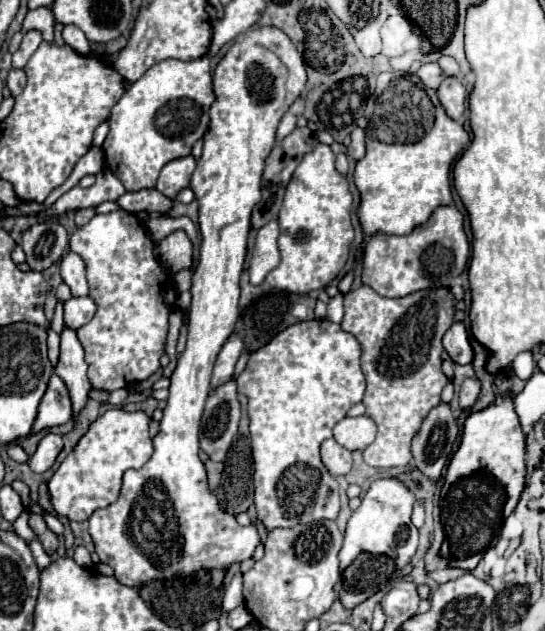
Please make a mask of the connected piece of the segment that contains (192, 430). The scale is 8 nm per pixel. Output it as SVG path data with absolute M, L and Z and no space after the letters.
M274 26L252 28L248 34L238 38L218 62L212 74L212 86L216 100L210 106L210 126L204 134L202 156L190 180L190 188L200 204L202 244L198 264L192 274L186 350L178 358L178 366L170 378L170 396L164 408L164 418L160 420L160 432L154 436L154 454L142 468L128 470L124 474L120 498L114 504L96 510L90 518L90 536L94 540L96 554L114 570L114 578L120 584L136 590L152 580L164 582L174 578L190 578L190 574L198 574L198 570L228 570L232 564L248 560L260 542L256 528L240 526L232 514L222 510L216 494L210 490L204 462L198 456L198 432L216 356L226 338L234 332L240 316L240 274L246 260L250 214L262 198L260 180L264 160L276 144L276 128L282 114L286 114L290 104L306 86L306 62L282 30Z

